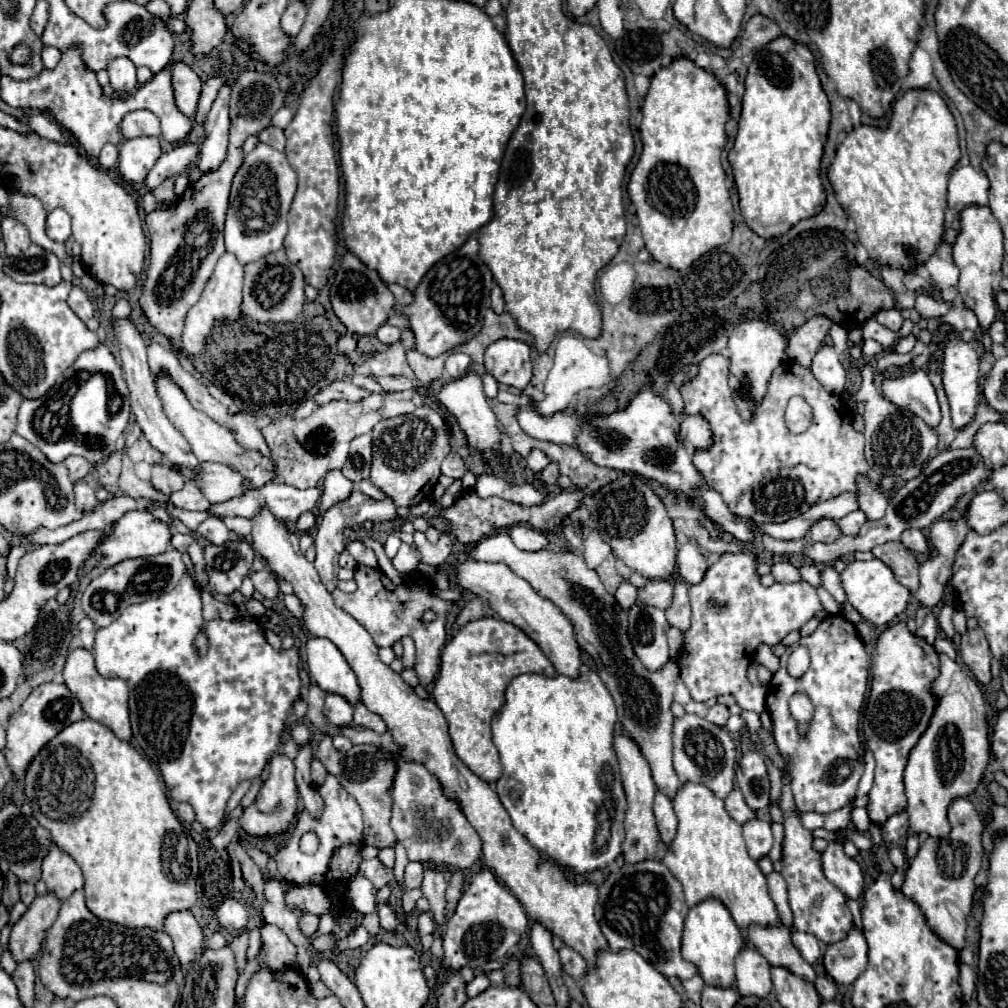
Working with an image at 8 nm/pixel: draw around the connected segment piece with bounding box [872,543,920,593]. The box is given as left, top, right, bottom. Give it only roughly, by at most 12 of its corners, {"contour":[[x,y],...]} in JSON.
{"contour":[[902,543],[872,553],[892,569],[900,585],[918,591],[920,561]]}

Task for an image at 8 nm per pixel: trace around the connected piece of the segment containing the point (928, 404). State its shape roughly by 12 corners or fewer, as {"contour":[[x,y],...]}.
{"contour":[[922,369],[882,379],[880,393],[928,425],[940,423],[934,387]]}

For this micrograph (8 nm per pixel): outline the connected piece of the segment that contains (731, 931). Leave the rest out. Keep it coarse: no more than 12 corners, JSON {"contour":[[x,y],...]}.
{"contour":[[720,901],[690,909],[682,957],[706,985],[736,983],[744,945]]}

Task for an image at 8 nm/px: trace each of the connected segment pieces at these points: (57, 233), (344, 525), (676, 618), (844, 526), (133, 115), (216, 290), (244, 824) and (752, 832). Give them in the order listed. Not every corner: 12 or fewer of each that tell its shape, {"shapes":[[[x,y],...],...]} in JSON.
{"shapes":[[[64,209],[48,213],[46,235],[54,241],[70,237],[70,217]],[[354,489],[318,525],[314,567],[330,593],[338,585],[344,531],[364,521],[392,521],[390,499]],[[674,583],[674,601],[666,611],[672,627],[690,625],[688,583]],[[860,509],[838,521],[842,535],[856,535],[866,515]],[[130,111],[120,123],[126,139],[160,137],[158,117],[150,111]],[[224,253],[182,335],[188,353],[224,319],[238,319],[244,269]],[[270,759],[268,779],[240,827],[248,835],[280,833],[298,813],[294,763]],[[758,817],[742,823],[752,859],[772,849],[772,829]]]}

